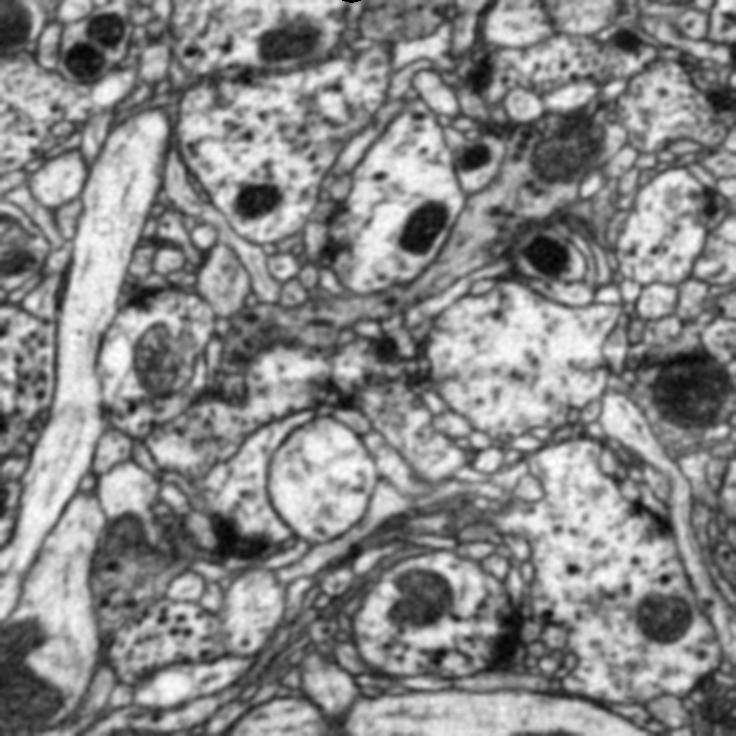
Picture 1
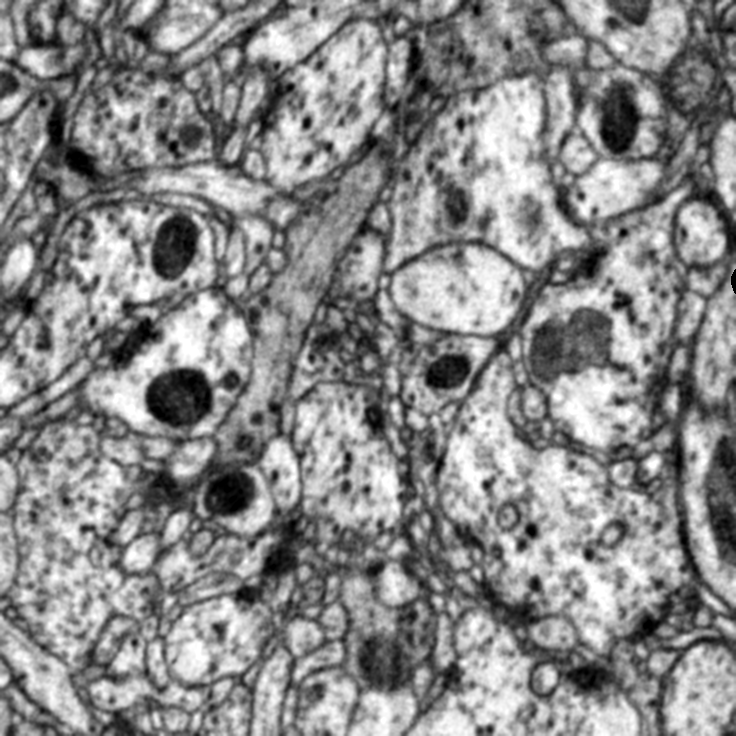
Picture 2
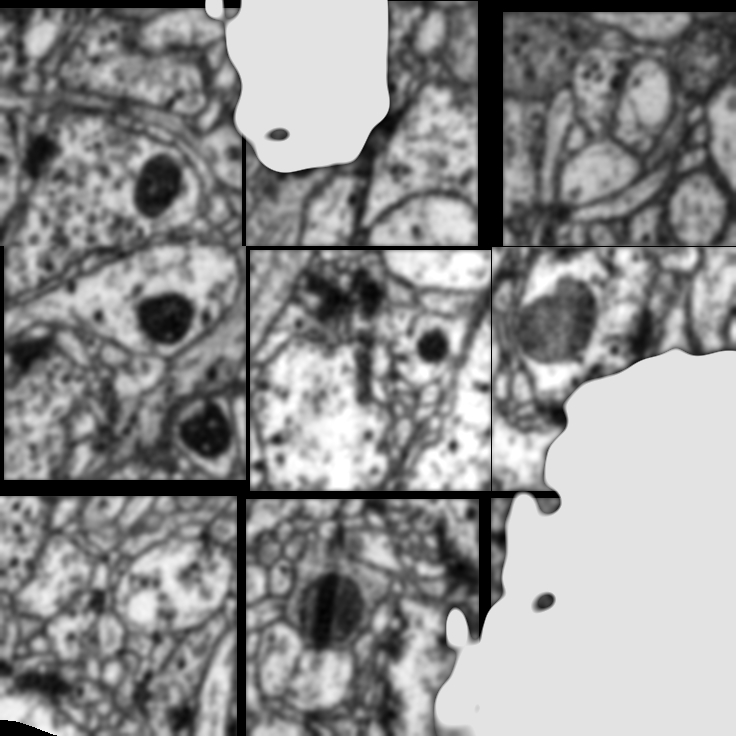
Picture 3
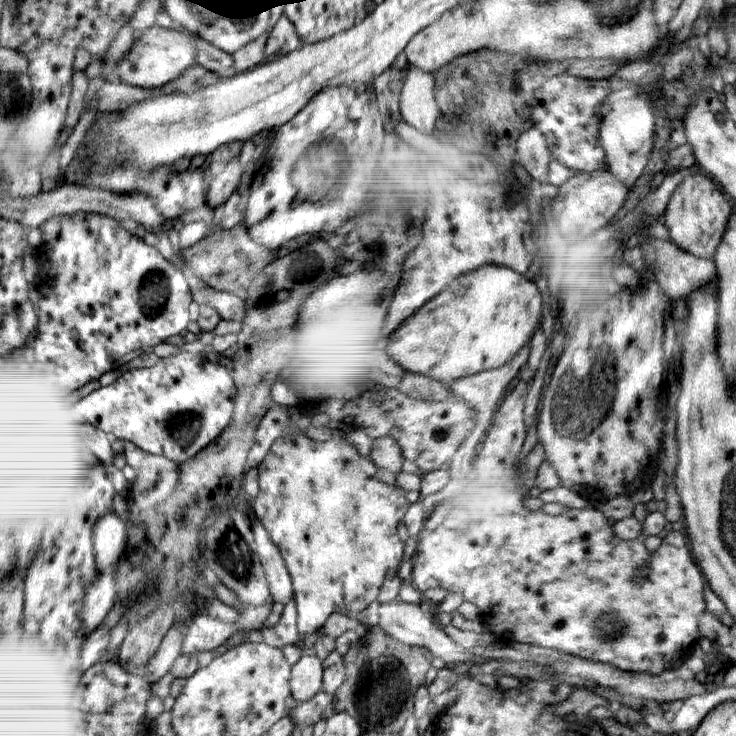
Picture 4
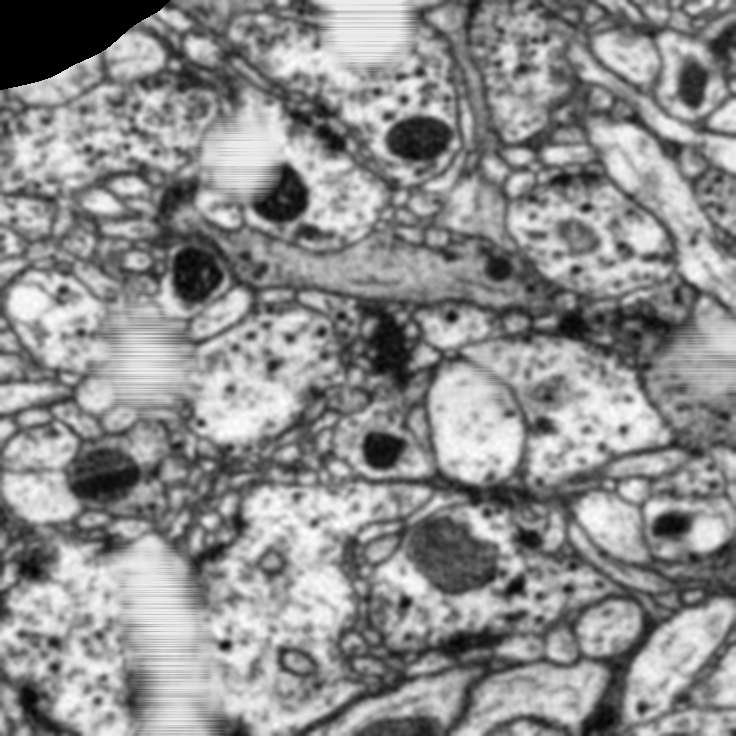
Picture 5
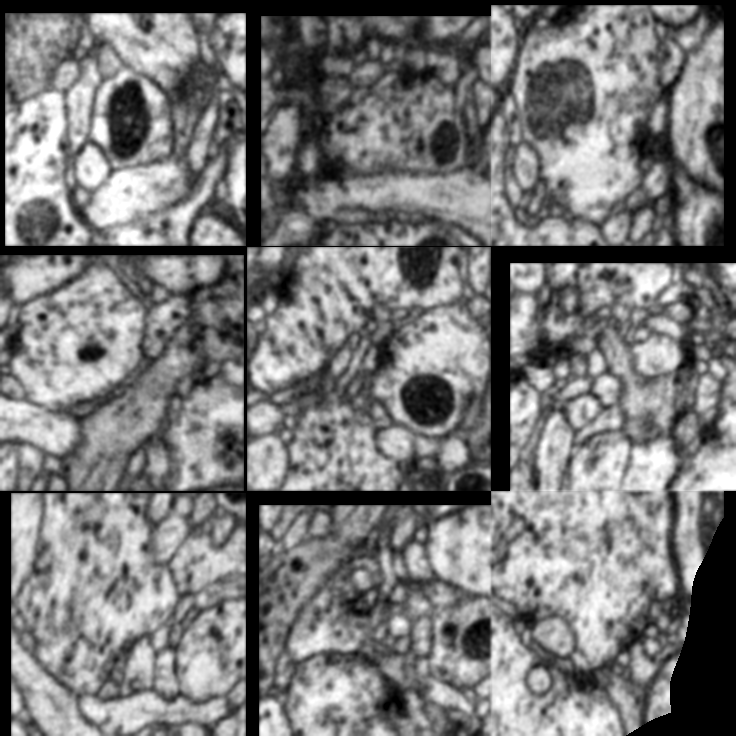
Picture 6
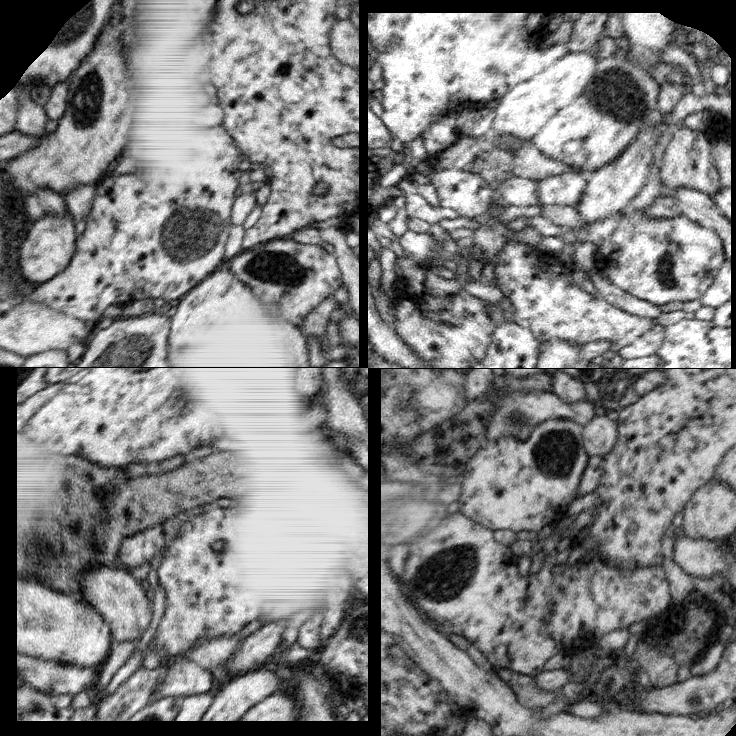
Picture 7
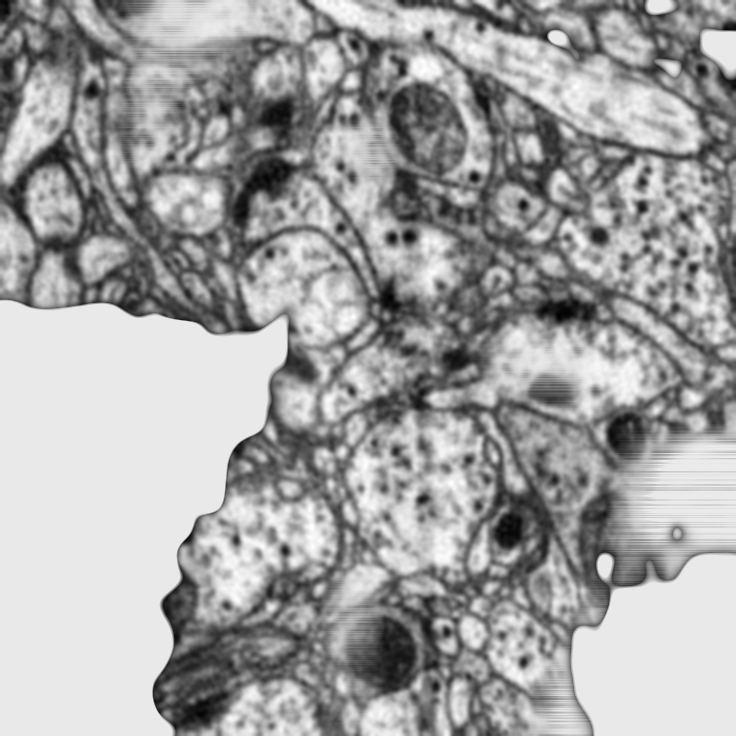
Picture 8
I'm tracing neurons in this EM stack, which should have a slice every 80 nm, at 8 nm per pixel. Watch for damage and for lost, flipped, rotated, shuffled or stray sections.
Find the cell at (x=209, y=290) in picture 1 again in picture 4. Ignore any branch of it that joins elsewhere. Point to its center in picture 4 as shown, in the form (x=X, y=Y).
(x=224, y=260)

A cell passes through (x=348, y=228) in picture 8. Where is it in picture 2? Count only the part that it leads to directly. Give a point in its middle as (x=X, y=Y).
(x=484, y=171)

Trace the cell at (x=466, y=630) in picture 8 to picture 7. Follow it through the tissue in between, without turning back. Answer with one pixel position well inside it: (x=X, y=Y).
(x=563, y=188)

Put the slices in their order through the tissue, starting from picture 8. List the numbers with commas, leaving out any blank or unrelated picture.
8, 1, 4, 3, 5, 2, 6, 7

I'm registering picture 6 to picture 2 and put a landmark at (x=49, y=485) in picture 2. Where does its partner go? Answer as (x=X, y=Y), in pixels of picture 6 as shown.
(x=316, y=475)

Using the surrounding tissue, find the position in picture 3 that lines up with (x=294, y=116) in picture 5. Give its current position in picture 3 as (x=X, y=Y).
(x=100, y=271)

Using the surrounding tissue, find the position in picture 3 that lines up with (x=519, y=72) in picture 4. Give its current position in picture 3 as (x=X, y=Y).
(x=563, y=37)

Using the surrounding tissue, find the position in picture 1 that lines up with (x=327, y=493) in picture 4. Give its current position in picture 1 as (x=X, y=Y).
(x=488, y=368)

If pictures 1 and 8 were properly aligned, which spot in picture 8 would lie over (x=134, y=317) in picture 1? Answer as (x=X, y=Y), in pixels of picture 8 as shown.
(x=459, y=93)

